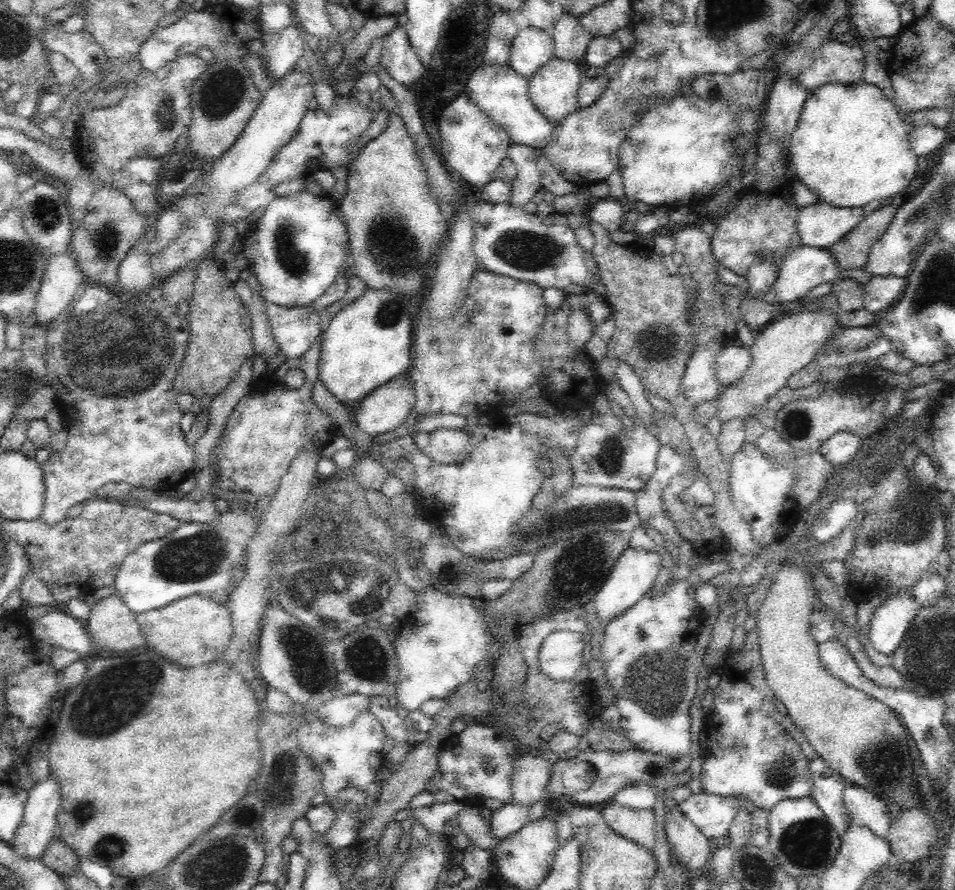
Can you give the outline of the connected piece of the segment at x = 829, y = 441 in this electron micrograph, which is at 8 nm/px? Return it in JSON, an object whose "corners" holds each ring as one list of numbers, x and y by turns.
{"corners":[[840,431,826,439,817,450,834,465,845,465,855,459,863,439,848,431]]}

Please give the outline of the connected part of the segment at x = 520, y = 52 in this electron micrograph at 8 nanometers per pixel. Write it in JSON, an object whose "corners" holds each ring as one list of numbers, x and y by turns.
{"corners":[[530,26,517,31,510,48,510,66,523,77,530,78,554,56,553,48,550,30]]}

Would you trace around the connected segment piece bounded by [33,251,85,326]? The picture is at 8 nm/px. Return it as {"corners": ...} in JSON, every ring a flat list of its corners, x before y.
{"corners":[[64,251,52,256,38,294,36,294,33,316,35,316,37,324,45,326,51,320,58,320,60,316,64,316,64,312,69,309,70,302,76,297,80,283,84,281,84,275,70,252]]}

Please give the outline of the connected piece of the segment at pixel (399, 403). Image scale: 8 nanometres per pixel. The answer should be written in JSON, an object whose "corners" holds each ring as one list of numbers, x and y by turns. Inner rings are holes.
{"corners":[[407,373,392,378,351,407,357,426,370,436,378,436,400,426,413,409,413,386]]}

